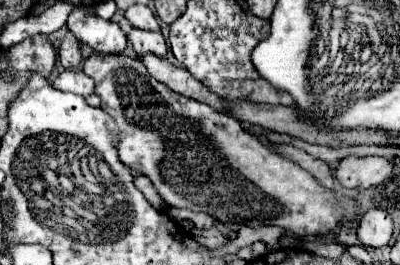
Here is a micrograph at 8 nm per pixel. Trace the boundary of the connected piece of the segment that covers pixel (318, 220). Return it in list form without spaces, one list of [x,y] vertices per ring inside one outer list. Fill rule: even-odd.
[[[92,55],[84,61],[84,73],[96,81],[96,95],[102,97],[100,107],[118,125],[120,161],[146,175],[170,207],[204,211],[222,223],[278,225],[296,237],[326,235],[342,221],[354,221],[362,215],[354,199],[326,189],[314,175],[272,153],[258,137],[244,131],[234,117],[218,113],[210,105],[184,97],[156,81],[140,59]],[[264,155],[266,185],[262,179]]]

